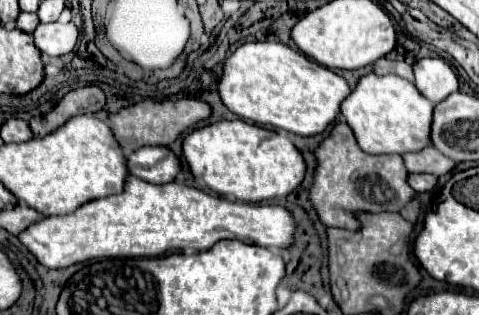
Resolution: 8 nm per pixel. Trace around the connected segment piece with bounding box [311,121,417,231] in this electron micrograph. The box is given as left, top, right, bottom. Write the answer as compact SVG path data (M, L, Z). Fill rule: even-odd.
M339 121L331 135L319 145L319 149L315 151L317 157L317 171L315 171L315 181L311 185L311 201L319 213L319 219L329 225L329 227L343 227L349 231L359 231L361 223L359 219L355 219L355 215L359 211L367 211L367 213L381 213L381 211L401 211L405 207L405 191L407 191L407 203L417 195L417 191L413 191L407 185L407 175L409 171L403 165L403 157L401 155L369 155L363 153L355 141L355 135L351 133L351 127L345 121Z

